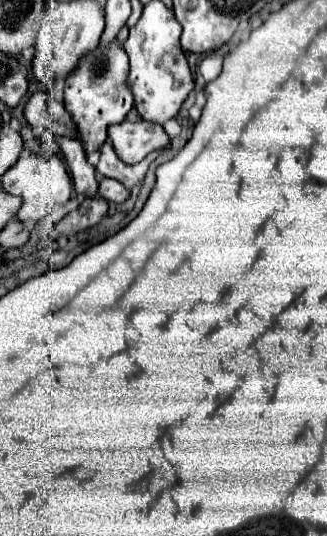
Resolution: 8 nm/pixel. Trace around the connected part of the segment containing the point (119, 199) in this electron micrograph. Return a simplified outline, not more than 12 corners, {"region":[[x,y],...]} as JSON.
{"region":[[101,179],[99,195],[113,203],[129,199],[129,191],[115,179]]}

